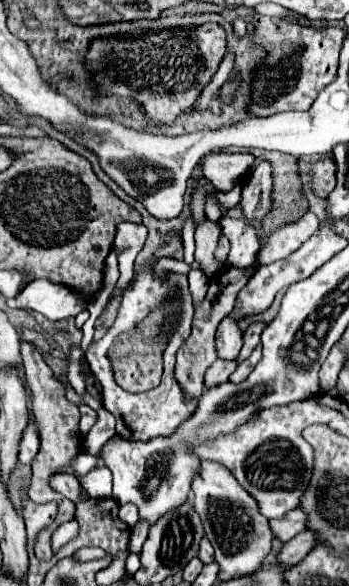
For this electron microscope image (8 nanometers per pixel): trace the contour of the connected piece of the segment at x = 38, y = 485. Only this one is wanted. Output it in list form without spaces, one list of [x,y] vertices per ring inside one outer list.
[[[20,339],[20,355],[22,355],[24,375],[26,375],[26,385],[30,389],[34,423],[36,423],[36,429],[38,429],[38,435],[40,435],[40,451],[34,457],[34,463],[32,463],[32,485],[28,489],[28,497],[34,503],[48,503],[48,501],[58,503],[58,515],[56,515],[54,523],[38,535],[38,541],[36,541],[36,547],[34,547],[36,557],[42,559],[42,561],[48,561],[48,559],[52,559],[52,549],[50,549],[52,531],[60,523],[70,521],[74,517],[74,511],[76,511],[76,507],[70,499],[62,497],[58,491],[54,491],[50,487],[50,479],[60,471],[60,467],[70,465],[70,461],[76,455],[80,455],[80,451],[82,451],[82,435],[80,435],[80,427],[78,427],[80,411],[78,411],[78,405],[74,405],[66,399],[64,385],[58,379],[54,379],[52,369],[46,365],[46,361],[40,355],[40,349],[34,343],[30,343],[26,339]]]

